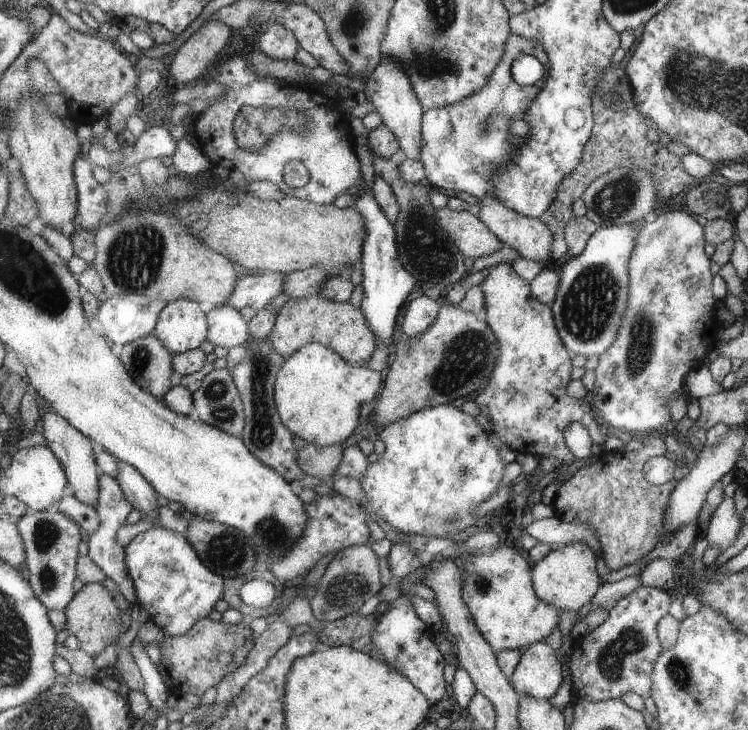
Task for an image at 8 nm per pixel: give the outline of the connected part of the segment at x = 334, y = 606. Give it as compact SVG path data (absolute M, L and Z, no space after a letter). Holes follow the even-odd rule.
M370 545L349 546L342 553L338 553L328 565L329 570L321 579L319 590L313 595L310 605L314 618L322 624L335 622L348 615L361 610L361 606L373 598L381 590L381 566L379 566L379 556ZM334 620L334 621L331 621Z

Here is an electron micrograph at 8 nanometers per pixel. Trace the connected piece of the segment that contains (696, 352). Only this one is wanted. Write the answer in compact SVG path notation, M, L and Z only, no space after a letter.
M667 212L656 218L652 217L645 221L645 224L639 230L639 237L637 244L635 244L634 254L631 256L630 263L630 298L627 304L627 312L625 318L621 322L619 328L619 336L617 340L609 346L609 350L605 352L598 362L598 366L594 370L596 374L596 382L591 394L593 396L593 406L598 411L599 416L603 418L604 422L609 424L613 430L621 430L626 432L628 437L641 437L644 439L646 436L664 434L667 428L671 426L673 421L673 414L671 414L671 400L679 398L679 396L686 396L685 392L685 376L691 370L697 370L707 358L712 356L717 346L721 344L724 332L723 324L718 316L718 300L713 296L713 272L711 272L712 258L705 254L706 232L704 226L697 222L695 216L687 214L687 212Z

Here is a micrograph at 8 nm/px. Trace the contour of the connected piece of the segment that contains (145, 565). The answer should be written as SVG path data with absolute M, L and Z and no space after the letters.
M154 525L137 533L124 548L127 573L133 580L137 603L169 636L187 634L198 621L213 616L217 602L224 599L225 580L202 562L185 533Z

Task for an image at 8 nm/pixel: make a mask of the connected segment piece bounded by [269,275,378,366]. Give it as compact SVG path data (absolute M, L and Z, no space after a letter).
M337 275L323 286L320 294L304 298L290 298L280 309L270 341L278 354L285 359L303 350L307 344L323 344L341 355L346 362L357 366L367 366L378 345L378 335L371 330L367 316L361 308L347 302L355 286L350 278Z

